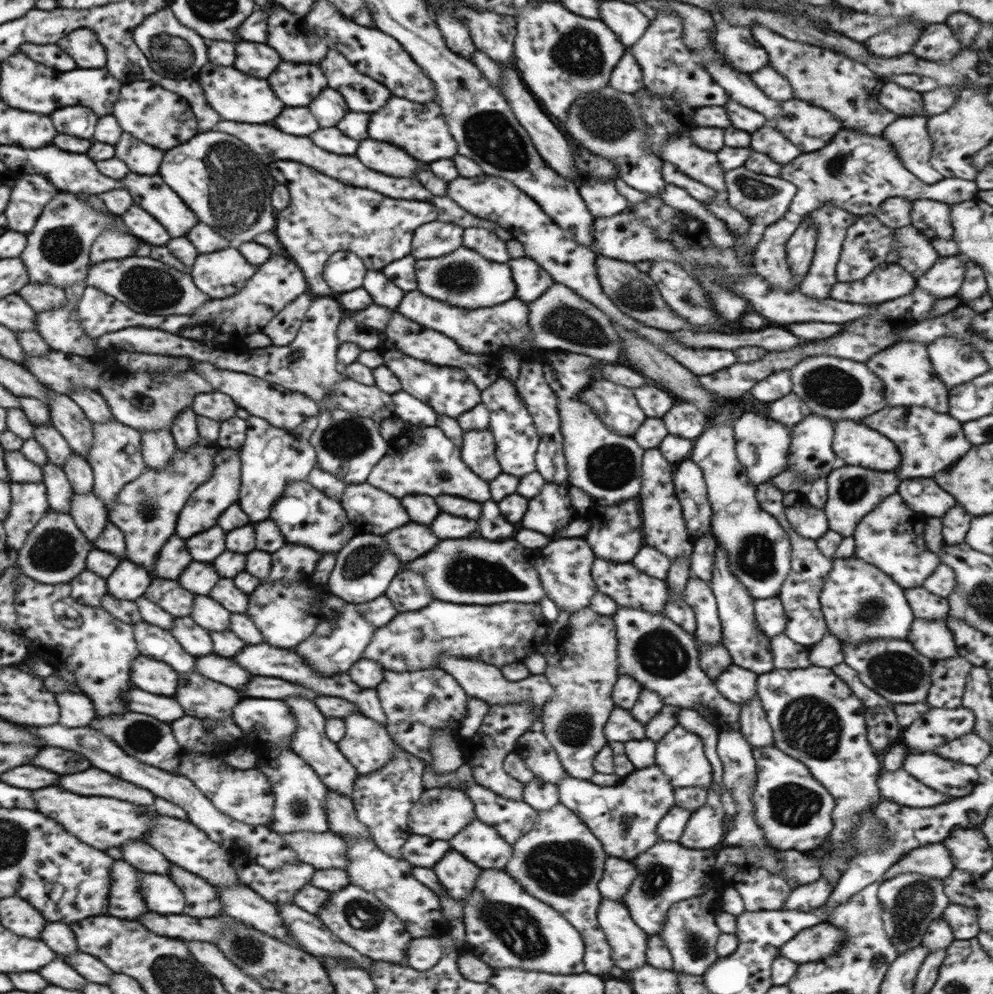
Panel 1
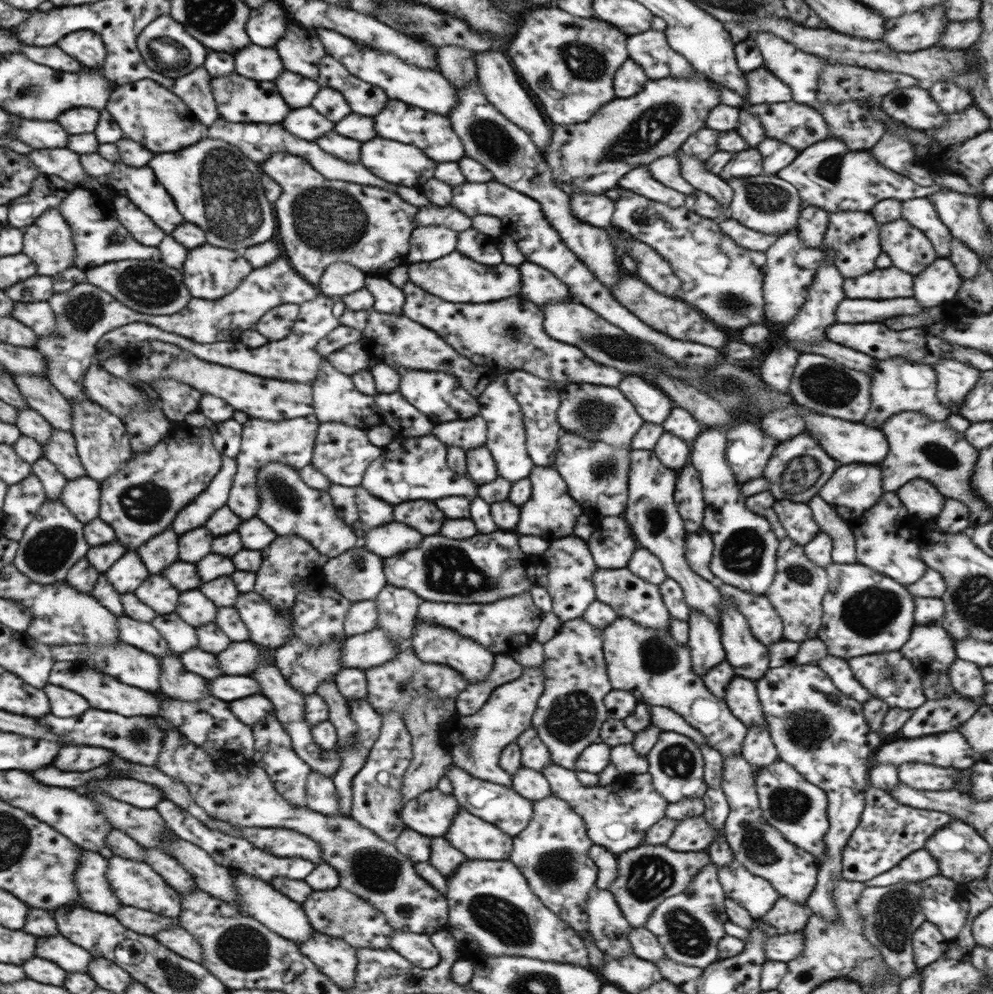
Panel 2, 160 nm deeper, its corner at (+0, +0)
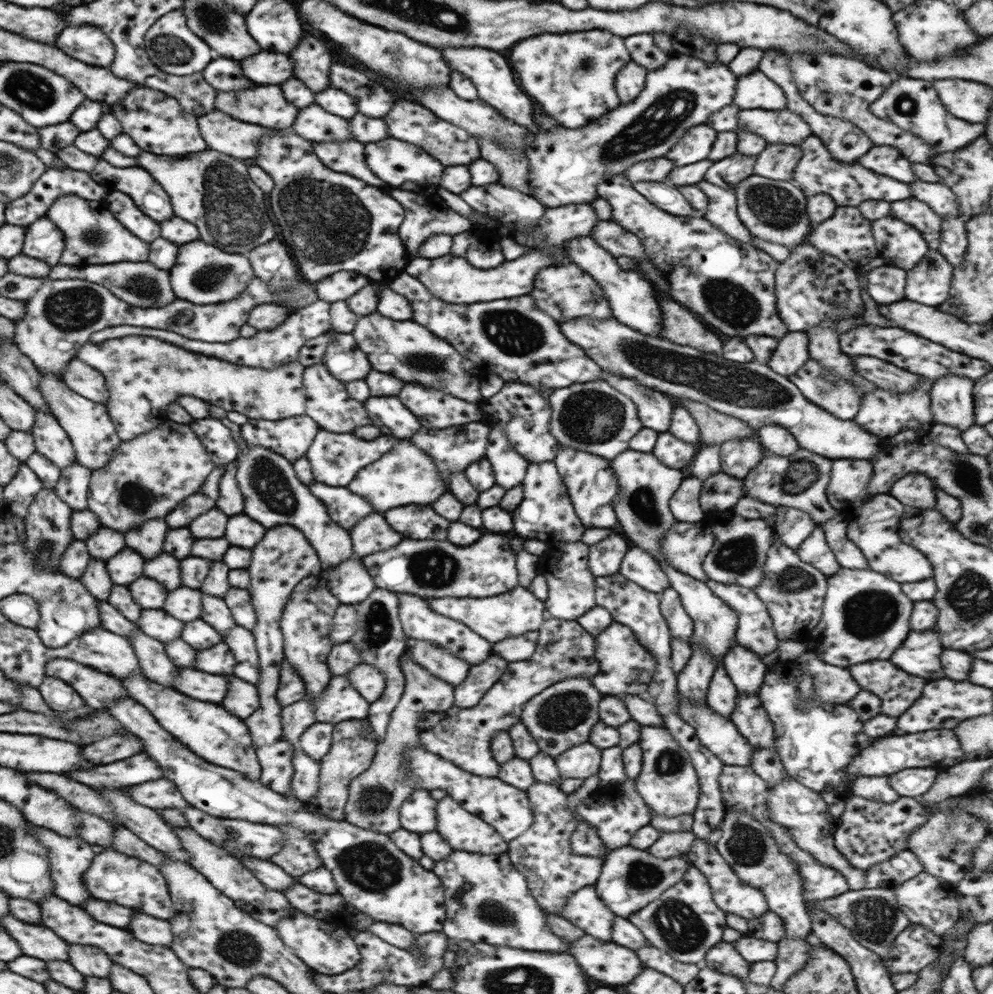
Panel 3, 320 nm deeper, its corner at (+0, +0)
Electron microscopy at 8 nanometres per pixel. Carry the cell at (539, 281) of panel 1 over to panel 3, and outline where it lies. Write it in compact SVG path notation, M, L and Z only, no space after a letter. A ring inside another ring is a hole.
M572 262L564 266L552 265L538 272L535 276L534 292L531 292L536 306L547 312L557 323L568 322L579 316L606 320L612 318L612 309L605 292L596 284L593 276L585 273L577 264Z

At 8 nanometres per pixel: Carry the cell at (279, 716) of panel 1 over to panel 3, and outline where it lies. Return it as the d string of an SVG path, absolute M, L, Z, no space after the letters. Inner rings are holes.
M227 675L228 690L221 705L230 714L247 719L260 706L259 694L255 684L237 676Z

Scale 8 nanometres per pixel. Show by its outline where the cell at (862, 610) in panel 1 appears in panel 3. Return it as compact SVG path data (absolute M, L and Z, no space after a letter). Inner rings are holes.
M872 569L840 570L828 576L827 591L825 594L823 613L816 626L816 645L812 652L816 653L824 662L842 668L872 660L889 660L894 651L906 640L911 632L908 622L914 606L901 589L901 584L887 575L880 574Z

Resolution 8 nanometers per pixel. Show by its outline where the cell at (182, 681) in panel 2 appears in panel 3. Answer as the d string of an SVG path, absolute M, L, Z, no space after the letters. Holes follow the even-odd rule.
M141 630L129 638L143 674L151 681L171 687L177 675L178 666L174 666L167 657L163 642L150 638Z

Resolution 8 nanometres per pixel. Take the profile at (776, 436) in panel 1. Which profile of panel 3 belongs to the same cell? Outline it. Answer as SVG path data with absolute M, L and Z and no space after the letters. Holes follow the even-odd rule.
M750 438L728 440L720 450L722 472L741 481L767 455L763 446Z

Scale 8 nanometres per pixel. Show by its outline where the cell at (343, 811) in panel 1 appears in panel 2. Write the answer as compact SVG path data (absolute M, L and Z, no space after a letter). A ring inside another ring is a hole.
M310 772L306 781L305 805L325 815L343 815L339 812L337 790L333 780L318 772Z

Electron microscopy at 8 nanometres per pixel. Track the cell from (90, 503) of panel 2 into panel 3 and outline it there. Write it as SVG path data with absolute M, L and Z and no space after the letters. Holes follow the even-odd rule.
M77 460L61 468L58 484L53 492L72 510L88 510L91 470Z

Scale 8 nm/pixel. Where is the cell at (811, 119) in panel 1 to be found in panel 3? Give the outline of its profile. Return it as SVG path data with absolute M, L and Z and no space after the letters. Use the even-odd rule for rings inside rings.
M740 109L737 128L753 132L764 138L767 144L800 146L812 131L799 114L782 110Z

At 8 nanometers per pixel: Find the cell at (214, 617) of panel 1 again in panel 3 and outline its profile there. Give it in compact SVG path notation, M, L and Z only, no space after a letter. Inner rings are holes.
M190 587L169 590L163 610L182 623L201 619L201 591Z

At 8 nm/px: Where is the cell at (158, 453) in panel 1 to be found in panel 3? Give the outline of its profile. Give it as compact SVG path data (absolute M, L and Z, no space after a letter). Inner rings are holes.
M140 336L102 344L88 340L77 350L75 358L104 375L109 392L105 407L122 441L132 440L168 421L169 404L183 394L201 398L227 412L245 414L249 419L277 421L304 415L306 410L305 367L299 361L275 369L240 366Z

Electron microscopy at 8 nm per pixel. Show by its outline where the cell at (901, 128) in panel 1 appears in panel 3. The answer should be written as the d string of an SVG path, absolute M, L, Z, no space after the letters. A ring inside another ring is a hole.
M881 145L873 146L856 161L876 174L888 175L900 182L916 182L919 178L912 170L911 162L903 156L898 148Z

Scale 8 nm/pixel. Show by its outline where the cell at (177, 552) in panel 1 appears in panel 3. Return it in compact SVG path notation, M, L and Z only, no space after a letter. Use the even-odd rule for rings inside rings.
M154 518L136 530L128 530L123 536L127 547L139 553L145 561L164 554L164 534L168 530L170 528L164 519Z

